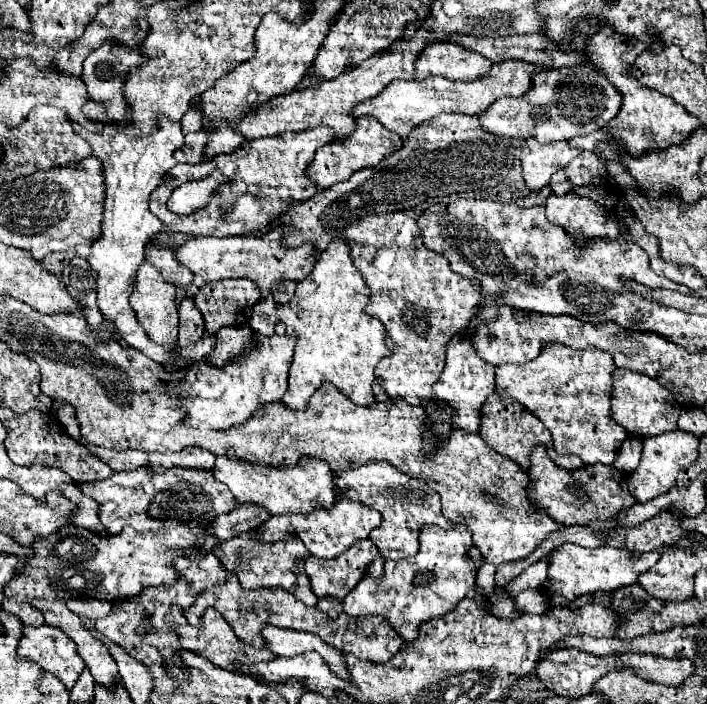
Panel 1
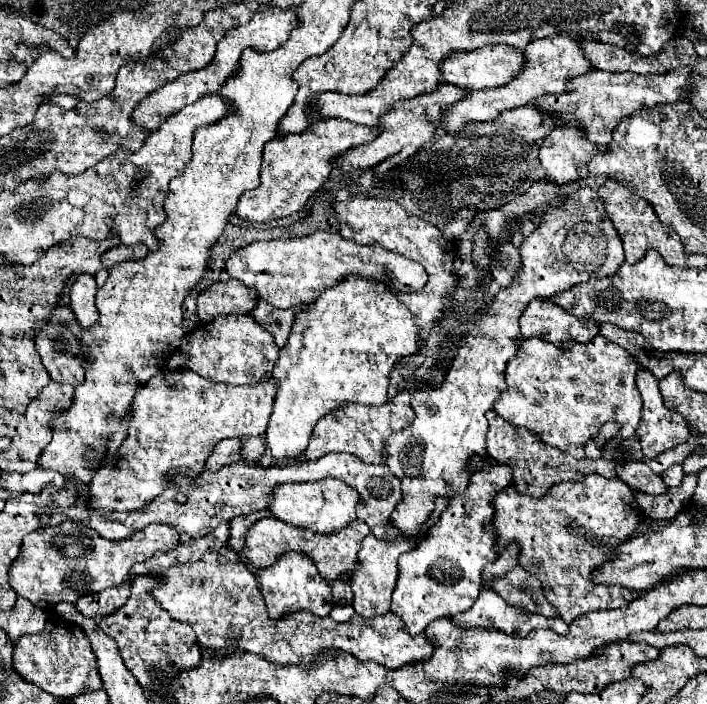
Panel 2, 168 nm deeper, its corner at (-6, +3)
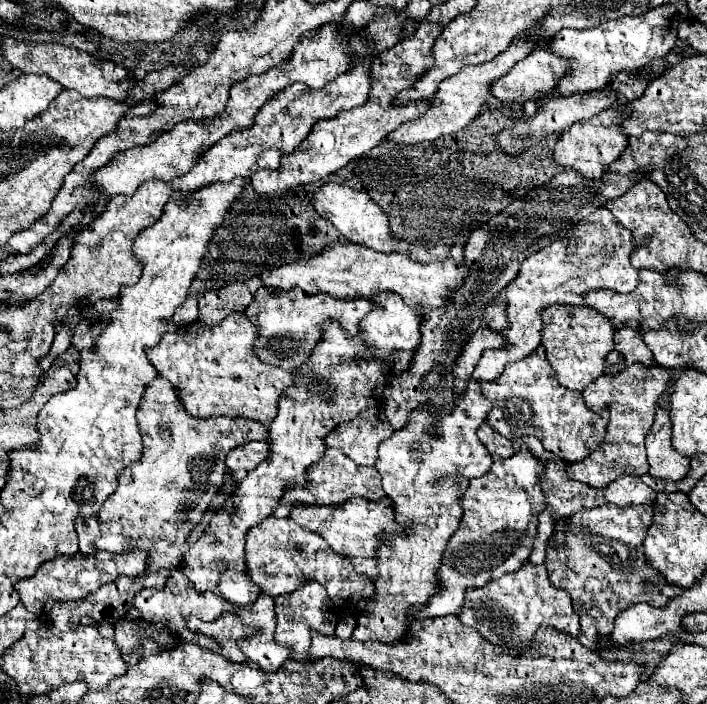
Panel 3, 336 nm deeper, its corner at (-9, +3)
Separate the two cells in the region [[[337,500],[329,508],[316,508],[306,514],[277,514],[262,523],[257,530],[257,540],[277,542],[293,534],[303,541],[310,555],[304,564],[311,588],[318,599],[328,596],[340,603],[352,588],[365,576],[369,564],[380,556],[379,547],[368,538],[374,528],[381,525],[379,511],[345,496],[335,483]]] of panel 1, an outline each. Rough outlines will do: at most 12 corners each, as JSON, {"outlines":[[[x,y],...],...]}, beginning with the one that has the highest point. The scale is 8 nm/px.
{"outlines":[[[335,483],[334,505],[272,515],[270,544],[293,534],[312,557],[338,557],[381,525],[379,511]],[[370,538],[336,558],[309,555],[304,571],[318,599],[341,603],[380,556]]]}

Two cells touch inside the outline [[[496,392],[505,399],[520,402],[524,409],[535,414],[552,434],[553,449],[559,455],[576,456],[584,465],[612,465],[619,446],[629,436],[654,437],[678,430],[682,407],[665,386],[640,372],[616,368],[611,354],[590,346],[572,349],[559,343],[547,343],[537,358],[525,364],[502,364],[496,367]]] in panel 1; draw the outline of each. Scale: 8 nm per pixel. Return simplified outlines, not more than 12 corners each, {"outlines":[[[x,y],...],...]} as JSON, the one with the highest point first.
{"outlines":[[[551,342],[496,367],[496,392],[551,431],[557,454],[612,465],[615,369]],[[616,368],[610,415],[629,436],[678,430],[665,386]]]}

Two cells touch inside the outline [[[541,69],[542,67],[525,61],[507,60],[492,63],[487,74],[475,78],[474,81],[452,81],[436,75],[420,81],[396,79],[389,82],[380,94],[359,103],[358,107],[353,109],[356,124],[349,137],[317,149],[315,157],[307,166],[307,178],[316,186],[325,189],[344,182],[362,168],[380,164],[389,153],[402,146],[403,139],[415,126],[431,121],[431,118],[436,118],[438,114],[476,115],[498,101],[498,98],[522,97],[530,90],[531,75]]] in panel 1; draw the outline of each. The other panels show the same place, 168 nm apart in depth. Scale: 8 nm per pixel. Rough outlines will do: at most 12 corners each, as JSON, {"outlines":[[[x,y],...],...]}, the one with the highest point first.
{"outlines":[[[492,63],[474,81],[396,79],[359,103],[405,139],[438,114],[476,115],[522,97],[542,67]],[[374,116],[317,149],[307,178],[326,189],[403,144]]]}

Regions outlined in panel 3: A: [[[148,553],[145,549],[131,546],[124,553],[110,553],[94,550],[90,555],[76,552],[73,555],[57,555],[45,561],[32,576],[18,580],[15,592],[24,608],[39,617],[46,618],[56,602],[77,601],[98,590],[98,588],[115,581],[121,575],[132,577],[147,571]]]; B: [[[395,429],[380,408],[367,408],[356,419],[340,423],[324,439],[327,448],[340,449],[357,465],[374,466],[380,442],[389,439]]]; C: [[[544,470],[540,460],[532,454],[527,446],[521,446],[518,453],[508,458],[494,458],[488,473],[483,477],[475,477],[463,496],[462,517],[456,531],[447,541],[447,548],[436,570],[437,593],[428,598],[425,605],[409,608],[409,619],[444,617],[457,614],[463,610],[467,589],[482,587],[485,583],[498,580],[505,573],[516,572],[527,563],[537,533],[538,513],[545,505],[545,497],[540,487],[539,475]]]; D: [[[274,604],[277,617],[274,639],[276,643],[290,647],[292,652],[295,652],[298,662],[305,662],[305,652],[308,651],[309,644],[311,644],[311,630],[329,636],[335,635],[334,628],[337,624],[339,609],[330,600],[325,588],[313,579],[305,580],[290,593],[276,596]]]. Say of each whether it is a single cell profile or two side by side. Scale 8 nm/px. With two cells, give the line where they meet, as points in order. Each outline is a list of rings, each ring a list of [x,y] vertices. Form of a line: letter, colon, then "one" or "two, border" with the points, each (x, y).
A: one
B: one
C: one
D: one

